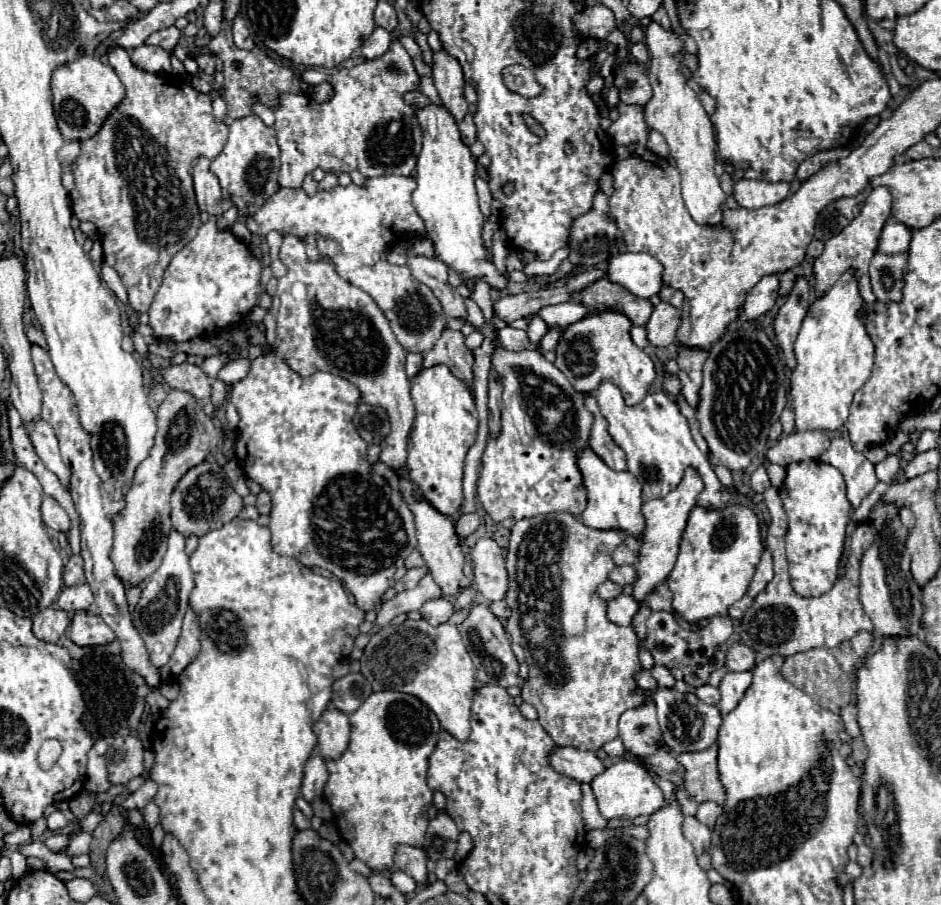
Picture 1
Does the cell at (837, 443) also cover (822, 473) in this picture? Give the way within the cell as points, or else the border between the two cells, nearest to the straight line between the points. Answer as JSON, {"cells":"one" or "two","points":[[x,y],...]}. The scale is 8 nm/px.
{"cells":"two","points":[[819,459],[821,462],[834,466],[843,474],[846,484],[846,495],[851,506]]}

